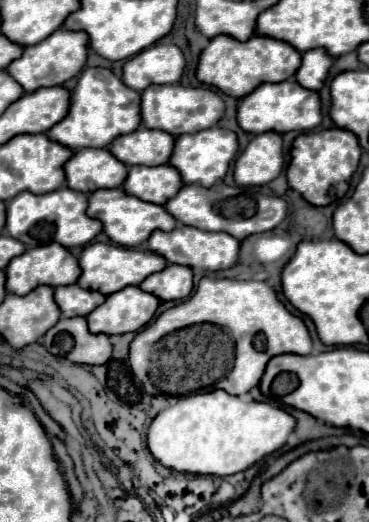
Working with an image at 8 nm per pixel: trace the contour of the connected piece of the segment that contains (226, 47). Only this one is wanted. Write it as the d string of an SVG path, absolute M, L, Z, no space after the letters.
M254 34L250 40L238 42L232 36L216 36L208 44L208 48L204 48L204 52L200 54L196 76L206 86L216 86L218 90L222 90L224 94L234 96L234 98L244 98L244 96L248 96L254 88L258 88L264 82L284 82L284 80L288 80L290 76L296 74L300 64L302 64L302 54L294 46L290 46L288 42L282 42L282 40L276 40L276 38Z

